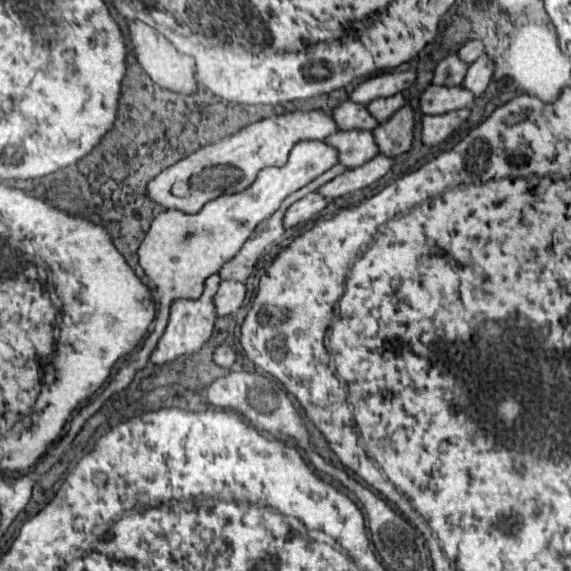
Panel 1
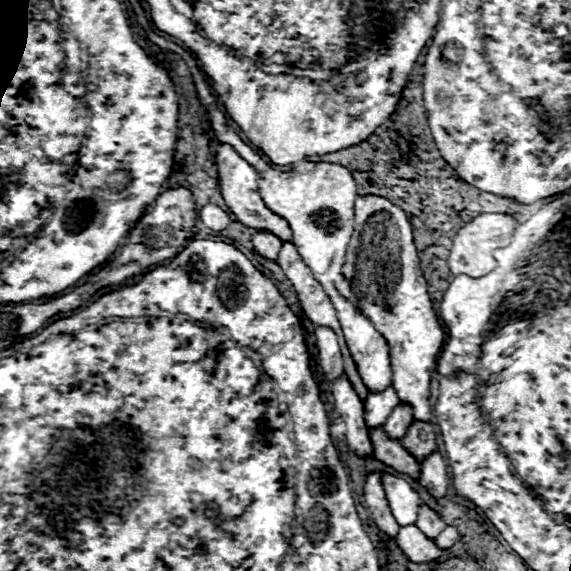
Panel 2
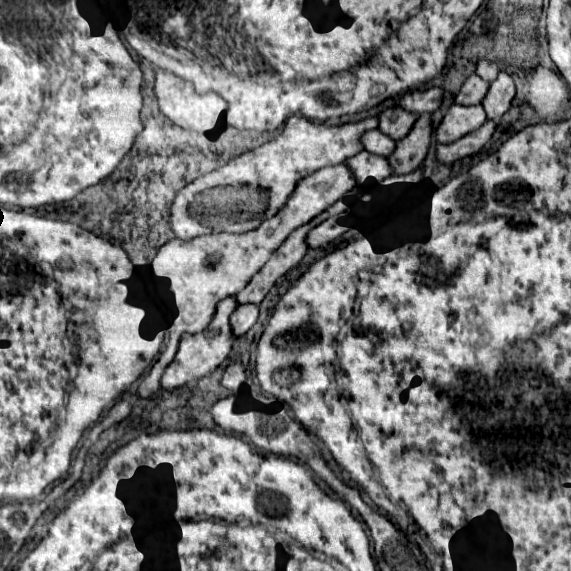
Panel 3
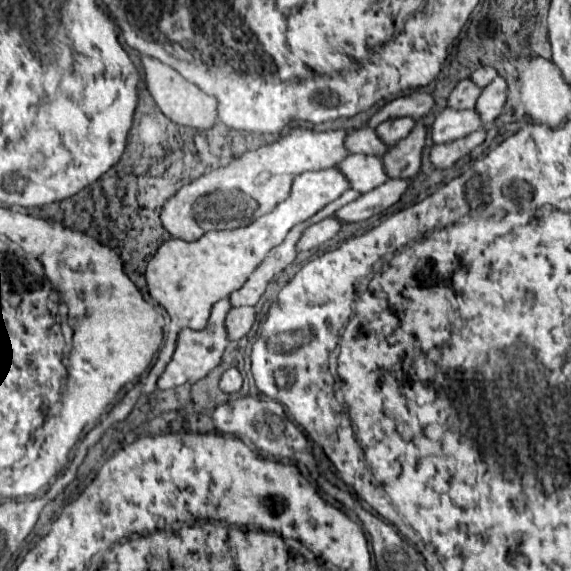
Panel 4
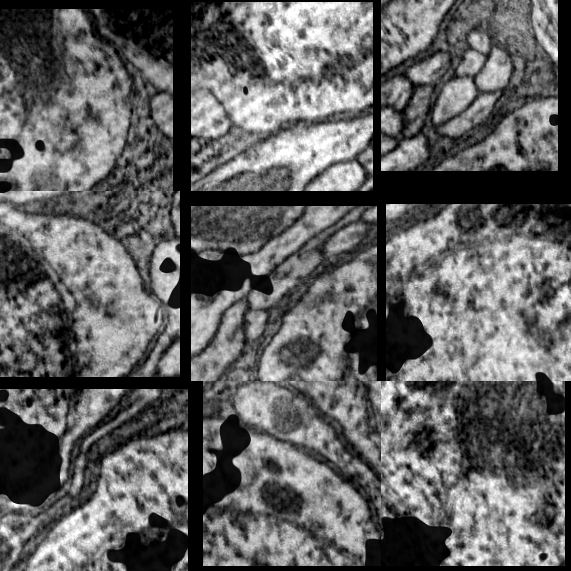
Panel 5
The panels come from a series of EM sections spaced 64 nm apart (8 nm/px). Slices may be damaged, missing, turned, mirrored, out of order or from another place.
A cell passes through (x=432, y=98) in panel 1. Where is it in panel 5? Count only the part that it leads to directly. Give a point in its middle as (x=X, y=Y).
(x=457, y=94)

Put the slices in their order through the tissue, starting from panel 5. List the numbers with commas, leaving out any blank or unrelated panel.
5, 2, 3, 4, 1

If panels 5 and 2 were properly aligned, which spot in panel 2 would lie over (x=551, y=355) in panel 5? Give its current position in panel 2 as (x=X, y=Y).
(x=166, y=524)

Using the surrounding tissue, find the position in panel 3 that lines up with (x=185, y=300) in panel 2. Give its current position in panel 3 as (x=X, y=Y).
(x=325, y=379)

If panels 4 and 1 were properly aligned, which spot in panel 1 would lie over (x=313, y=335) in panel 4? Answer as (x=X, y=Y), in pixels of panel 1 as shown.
(x=309, y=307)

